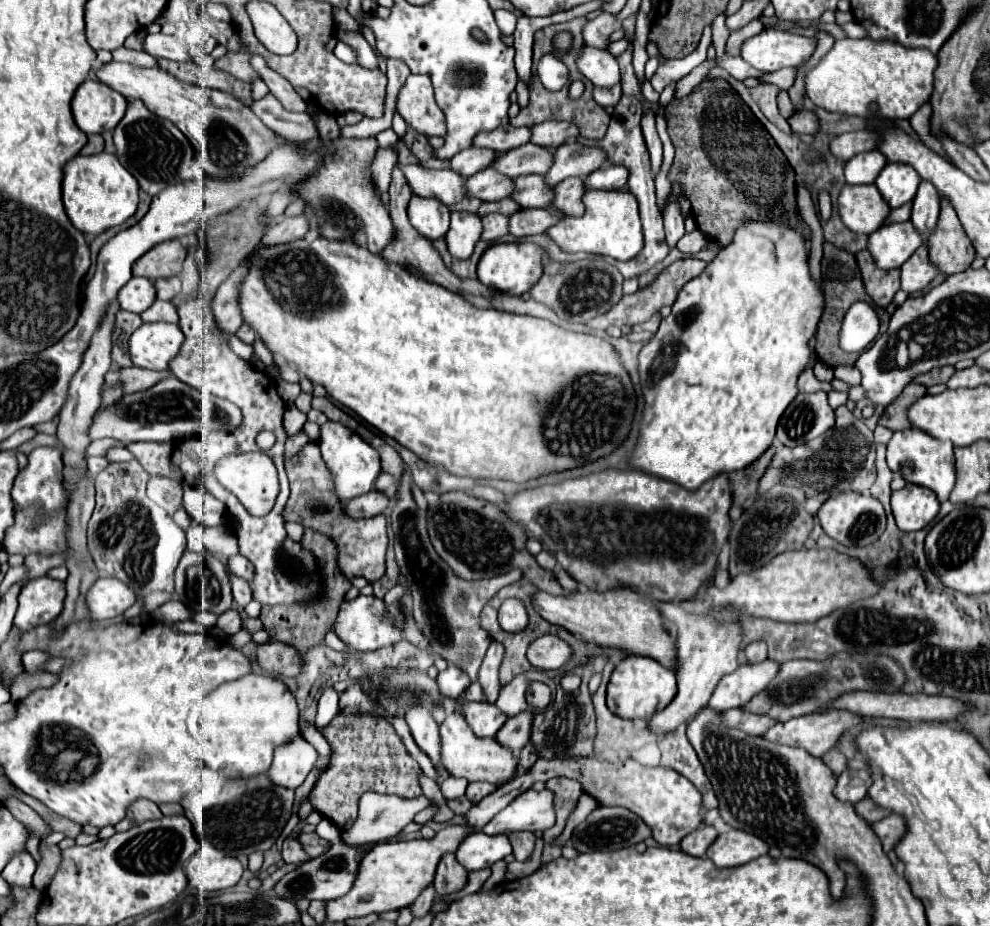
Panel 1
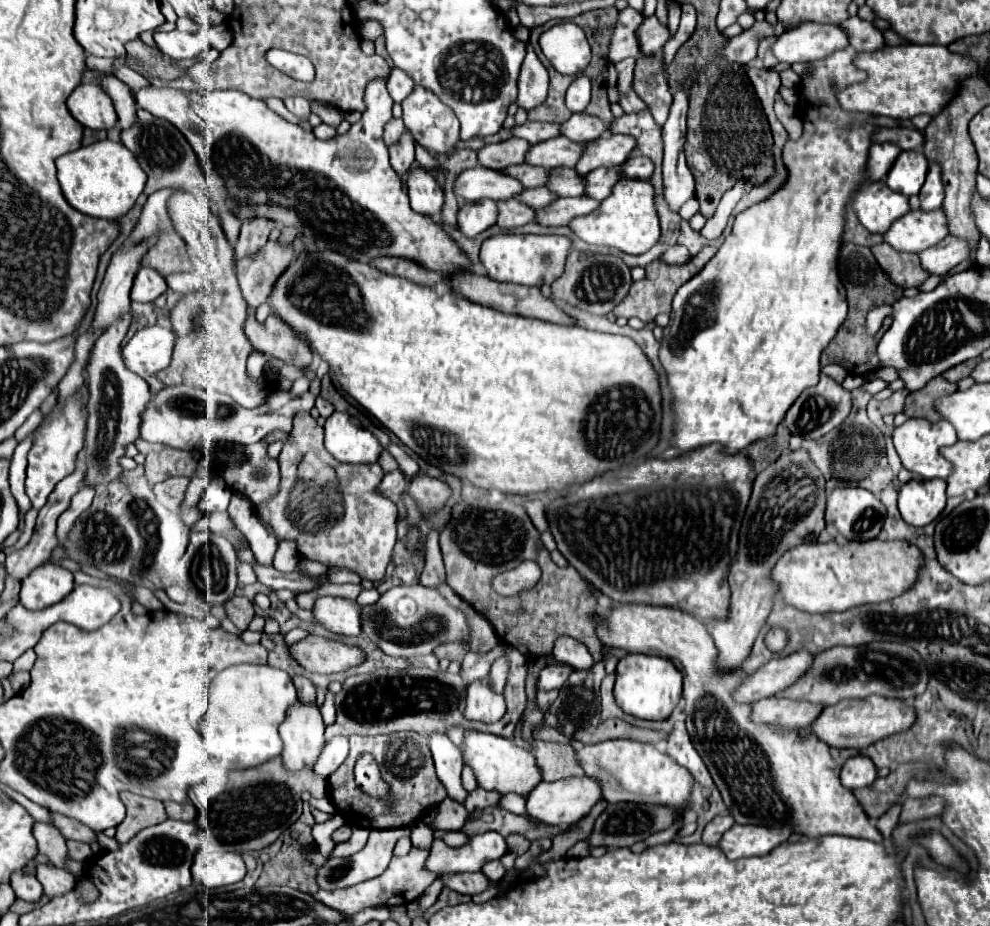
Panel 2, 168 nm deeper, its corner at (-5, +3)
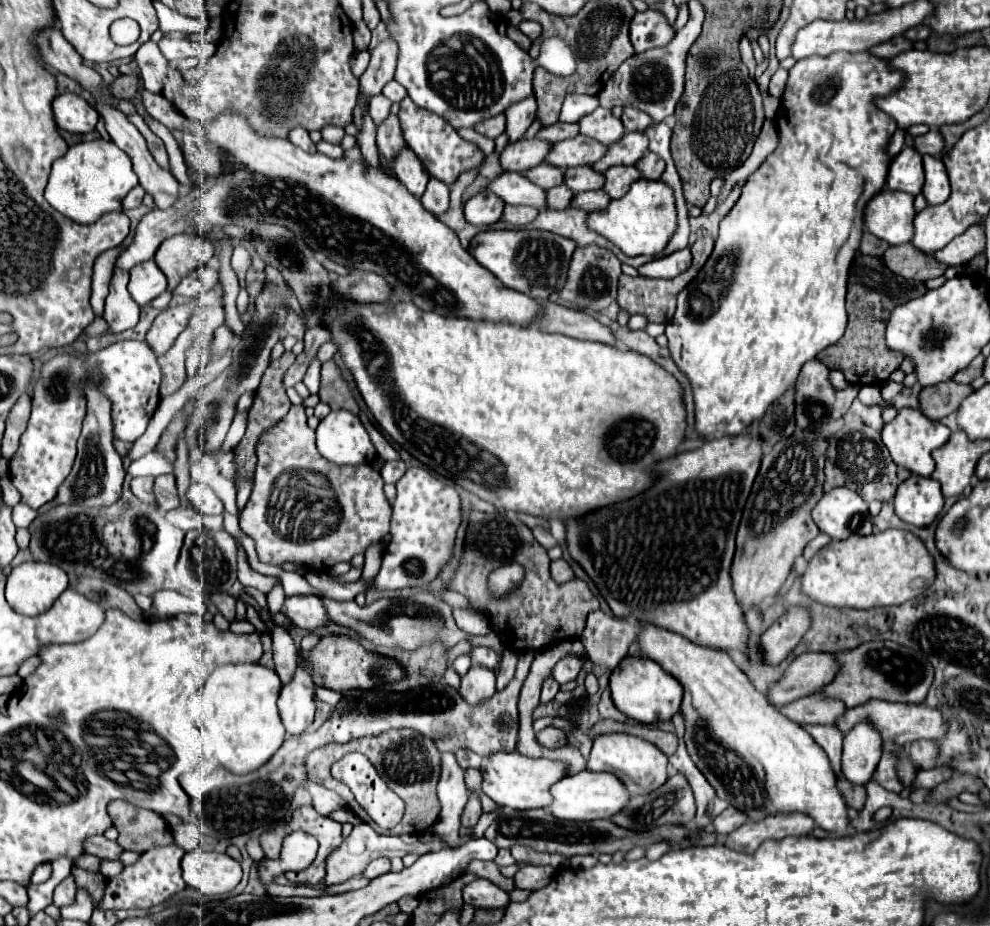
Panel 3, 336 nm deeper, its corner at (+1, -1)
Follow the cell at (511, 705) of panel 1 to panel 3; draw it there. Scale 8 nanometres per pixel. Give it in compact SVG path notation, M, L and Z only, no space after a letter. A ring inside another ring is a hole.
M564 657L564 659L560 659L556 663L556 667L552 669L550 677L554 681L558 681L560 685L564 685L564 683L576 679L576 675L580 673L580 669L582 669L582 661L580 659L576 659L576 657Z

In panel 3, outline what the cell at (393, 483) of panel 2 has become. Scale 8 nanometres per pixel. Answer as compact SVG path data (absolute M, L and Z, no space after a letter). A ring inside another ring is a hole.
M388 461L380 469L380 475L382 475L384 483L396 483L404 473L406 473L406 463L404 461Z

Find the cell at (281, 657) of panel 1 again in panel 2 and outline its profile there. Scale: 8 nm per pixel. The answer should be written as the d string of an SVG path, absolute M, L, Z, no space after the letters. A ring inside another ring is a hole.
M310 635L304 641L292 645L290 651L306 671L322 675L340 673L366 661L366 653L360 647L344 645L340 641L316 635Z

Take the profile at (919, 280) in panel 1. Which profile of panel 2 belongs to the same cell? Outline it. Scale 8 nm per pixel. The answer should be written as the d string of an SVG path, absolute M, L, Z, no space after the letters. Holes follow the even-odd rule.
M948 235L938 245L922 251L920 261L930 275L944 275L952 267L968 259L968 255L970 255L970 245L966 245L966 241L962 241L960 237Z

